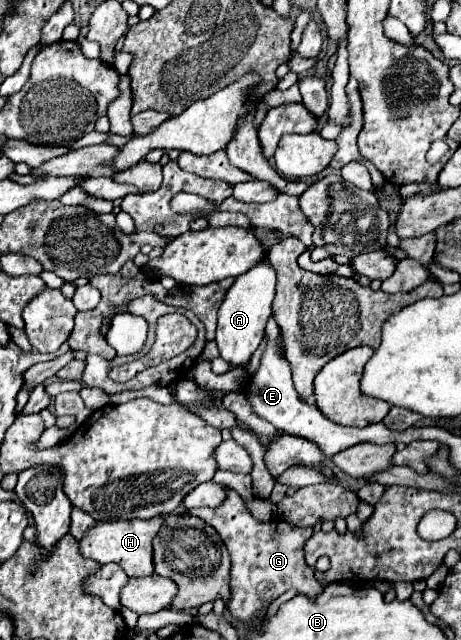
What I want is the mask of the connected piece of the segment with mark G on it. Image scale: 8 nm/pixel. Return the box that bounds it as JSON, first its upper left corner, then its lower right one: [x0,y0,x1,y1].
[191,490,323,620]

